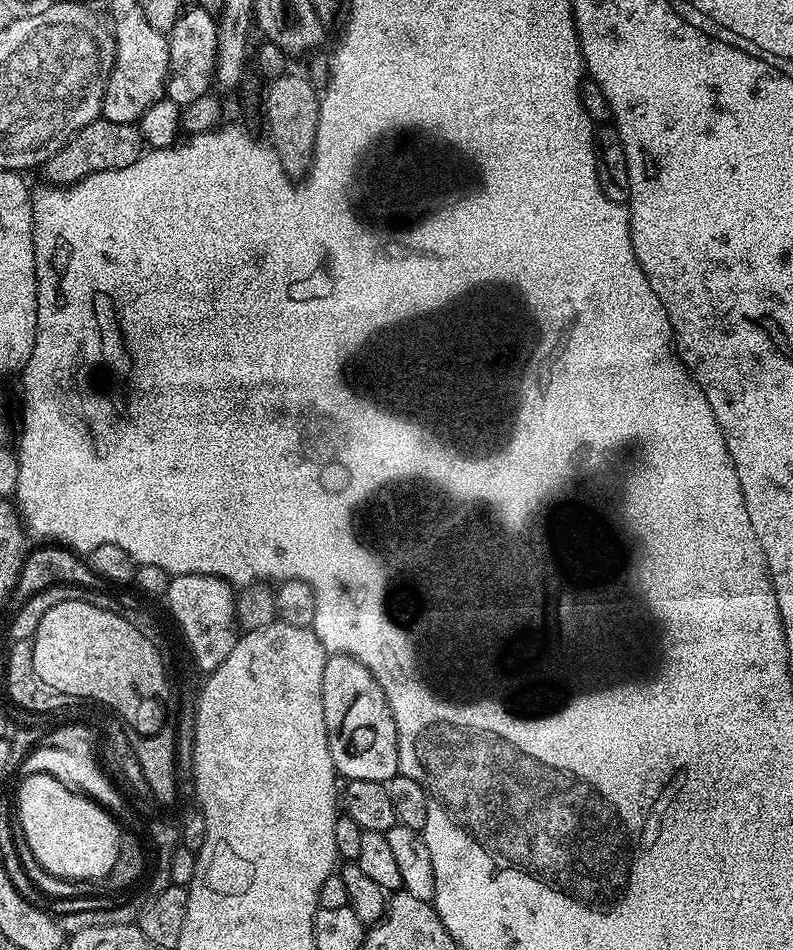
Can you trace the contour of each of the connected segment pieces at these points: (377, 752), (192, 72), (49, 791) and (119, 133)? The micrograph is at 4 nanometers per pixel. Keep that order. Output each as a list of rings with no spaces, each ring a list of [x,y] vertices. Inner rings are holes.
[[[329,655],[322,670],[322,714],[326,718],[326,734],[330,742],[330,758],[334,762],[337,773],[345,781],[365,780],[384,784],[388,780],[397,779],[400,763],[398,762],[398,730],[394,722],[394,714],[386,702],[386,694],[382,686],[352,656]]]
[[[193,6],[192,9],[181,11],[176,25],[168,36],[168,49],[170,50],[170,62],[168,63],[168,82],[166,85],[167,99],[181,106],[187,106],[194,102],[194,98],[205,95],[209,91],[208,83],[211,85],[216,71],[216,25],[217,17],[206,9]]]
[[[46,774],[25,775],[20,784],[20,793],[14,799],[14,812],[18,817],[18,832],[28,843],[32,856],[52,876],[61,876],[64,880],[96,880],[103,881],[106,874],[114,866],[114,858],[118,858],[118,846],[122,829],[117,821],[103,805],[96,803],[91,795],[77,790]]]
[[[106,119],[90,122],[90,126],[82,126],[58,154],[54,154],[42,166],[42,173],[49,185],[67,186],[85,180],[95,172],[113,172],[122,170],[126,166],[134,166],[138,158],[146,151],[144,136],[136,124],[123,124],[122,122],[110,122]]]

